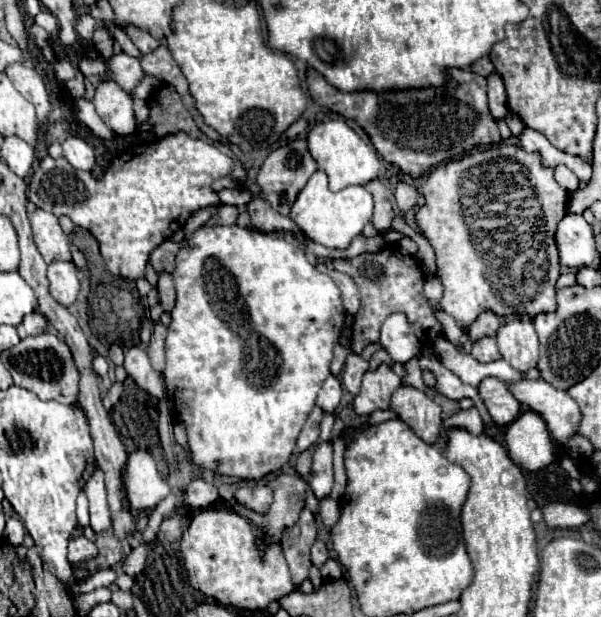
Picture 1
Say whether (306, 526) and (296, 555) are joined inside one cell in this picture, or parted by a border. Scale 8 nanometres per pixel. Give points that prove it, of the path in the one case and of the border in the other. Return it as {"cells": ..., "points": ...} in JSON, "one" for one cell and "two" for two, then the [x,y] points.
{"cells":"one","points":[[299,544]]}

